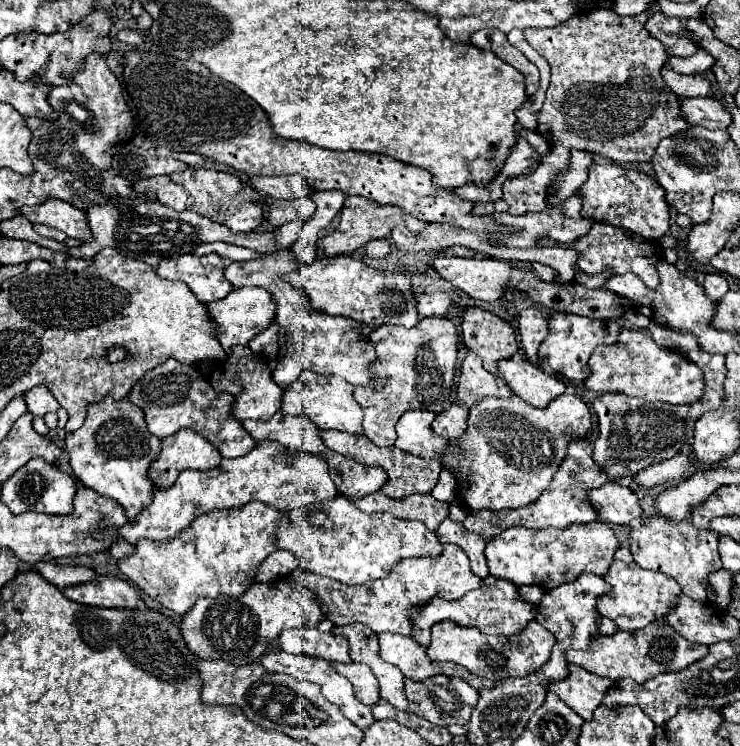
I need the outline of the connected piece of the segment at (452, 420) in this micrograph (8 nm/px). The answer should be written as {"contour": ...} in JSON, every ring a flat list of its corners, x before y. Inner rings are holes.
{"contour":[[452,404,448,410,440,412,432,424,434,432,448,438,448,440,454,440,454,438,460,438,464,432,466,432,466,420,468,420,468,408,462,408,460,404]]}

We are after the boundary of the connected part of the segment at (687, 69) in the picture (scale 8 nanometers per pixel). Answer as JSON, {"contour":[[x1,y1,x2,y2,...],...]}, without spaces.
{"contour":[[698,48,698,52,694,56,688,56,688,58,670,56,672,70,676,70,680,74,702,74,702,72,710,70,714,64,716,64,714,56,710,56,704,48]]}

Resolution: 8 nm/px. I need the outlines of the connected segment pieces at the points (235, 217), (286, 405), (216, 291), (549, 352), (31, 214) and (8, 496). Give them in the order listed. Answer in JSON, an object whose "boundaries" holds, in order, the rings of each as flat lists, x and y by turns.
{"boundaries":[[[190,166,184,172,174,172,170,178,176,184,186,186,190,196,194,198,190,210,194,210,210,220,216,220,220,224,226,224,234,232,250,232,260,226,260,222,262,222,260,194,256,190,252,190,248,184,244,184,242,178,238,178,230,172,216,172,212,168,198,168,198,166]],[[302,372,296,384,284,388,282,414,300,414,310,418,320,430,340,430,348,434,360,434,362,430,362,408,354,400,354,386,338,376,320,376,314,372]],[[186,254,176,260,162,260,156,272,166,280,182,280,202,304,226,298,234,286,224,278,224,260,216,254]],[[554,312,552,318,548,320,548,338,540,344,538,350,538,362,542,368,550,368,552,372,572,380,572,382,582,382,590,376,588,368,588,358,600,344,612,344,618,338,620,326,614,320,594,320,594,318,584,318,578,314,566,314,566,312]],[[48,198,46,204,40,204,36,208,22,208,22,216,26,216,30,222,58,228,66,232,68,238,76,238,84,244,92,240,92,230,88,226,86,212,74,208,64,200]],[[32,458,26,466,22,466,14,476,10,476,2,486,2,502,14,512,22,514,28,510,46,512,46,514,68,514,72,512,72,500,76,496,78,484,76,480,60,470,56,464,50,464,42,458]]]}

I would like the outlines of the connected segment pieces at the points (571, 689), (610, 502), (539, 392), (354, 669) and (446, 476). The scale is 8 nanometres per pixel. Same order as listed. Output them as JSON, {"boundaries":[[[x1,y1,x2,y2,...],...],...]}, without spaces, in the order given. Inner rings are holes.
{"boundaries":[[[570,664,570,676,556,684,550,684,548,690,556,692,560,700,574,708,574,712,578,712,584,720,592,720,594,710,602,704,604,696,614,686,616,686,614,680,590,674,584,668]],[[612,482,604,484,592,492,588,492,592,506,596,508,598,516,612,524,628,524,634,518,640,518,642,508,638,496,624,484]],[[500,360,498,368,516,396,536,408,546,408,556,396,566,392,566,384,560,378,540,372,540,368,528,360]],[[334,664,334,668,352,682,354,694,362,704,372,708,374,704,380,702,378,680,366,664]],[[444,468,444,472,440,472,440,480,438,480,436,488,432,490,432,494,442,502,456,500,456,478,446,468]]]}

